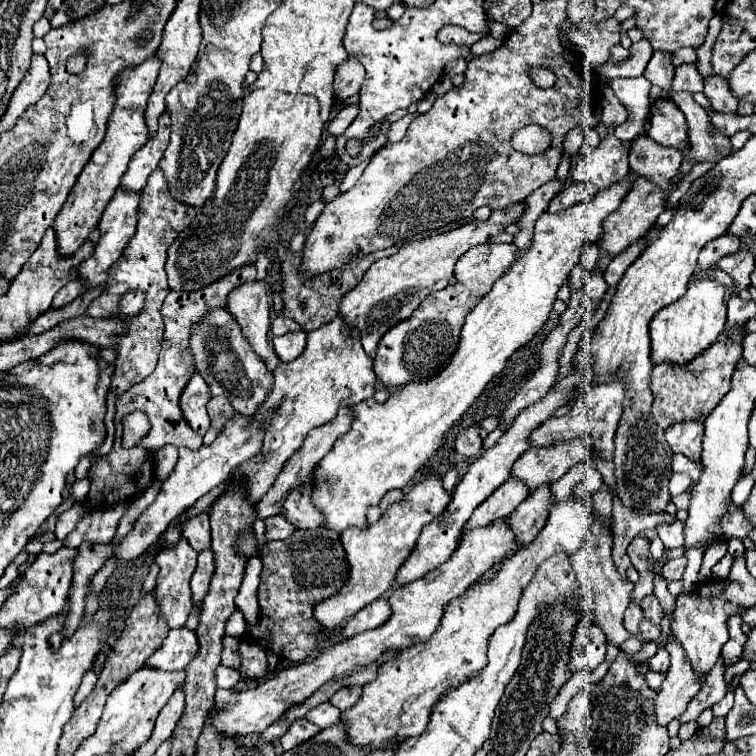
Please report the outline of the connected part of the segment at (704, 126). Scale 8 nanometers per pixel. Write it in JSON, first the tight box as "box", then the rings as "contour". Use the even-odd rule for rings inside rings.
{"box":[672,91,732,163],"contour":[[[672,91],[672,101],[682,109],[688,121],[688,135],[690,135],[690,161],[706,163],[706,161],[720,161],[732,153],[730,139],[722,133],[718,133],[706,111],[690,97],[690,93],[674,93]]]}

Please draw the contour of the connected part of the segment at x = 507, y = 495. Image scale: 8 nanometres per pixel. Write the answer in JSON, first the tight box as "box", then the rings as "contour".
{"box":[462,479,528,533],"contour":[[[508,479],[494,491],[494,495],[490,495],[482,505],[476,507],[476,511],[464,525],[462,533],[466,533],[468,529],[492,525],[498,519],[506,519],[526,497],[528,497],[526,485],[522,485],[522,481]]]}

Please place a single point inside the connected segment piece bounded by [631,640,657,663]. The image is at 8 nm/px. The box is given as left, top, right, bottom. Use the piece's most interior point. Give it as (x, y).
(647, 650)

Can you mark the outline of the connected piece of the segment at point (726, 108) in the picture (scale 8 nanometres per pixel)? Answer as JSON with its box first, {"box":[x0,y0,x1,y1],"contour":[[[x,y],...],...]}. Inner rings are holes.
{"box":[704,77,738,113],"contour":[[[710,77],[704,81],[704,95],[708,97],[708,101],[712,103],[714,111],[720,113],[736,113],[738,111],[738,101],[734,101],[734,97],[730,97],[730,89],[726,89],[726,79],[718,79],[718,77]]]}

